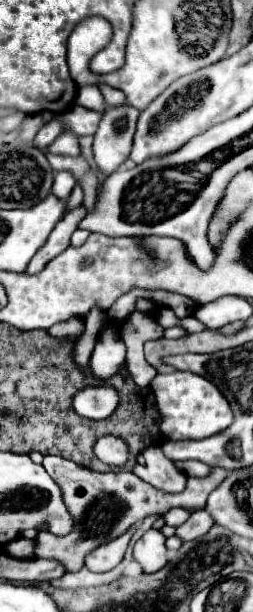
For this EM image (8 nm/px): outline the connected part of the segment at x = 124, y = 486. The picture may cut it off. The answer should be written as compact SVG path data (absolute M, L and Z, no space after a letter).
M44 456L44 464L42 466L52 476L52 480L60 486L64 504L66 504L68 512L72 514L72 518L74 518L74 528L72 528L72 532L68 536L52 536L52 534L48 534L48 544L36 544L34 556L36 558L56 560L56 562L60 562L66 568L66 572L82 570L86 554L90 554L94 548L98 548L98 546L102 546L102 544L122 536L132 526L140 524L148 514L166 514L168 510L180 508L180 506L182 508L204 508L206 498L210 496L210 492L228 476L226 470L212 468L210 476L206 476L206 478L187 478L186 490L182 494L172 494L170 496L170 494L164 494L162 490L156 490L154 486L148 486L148 482L140 482L140 478L136 478L132 472L94 472L94 470L78 466L76 462L60 458L60 456Z

